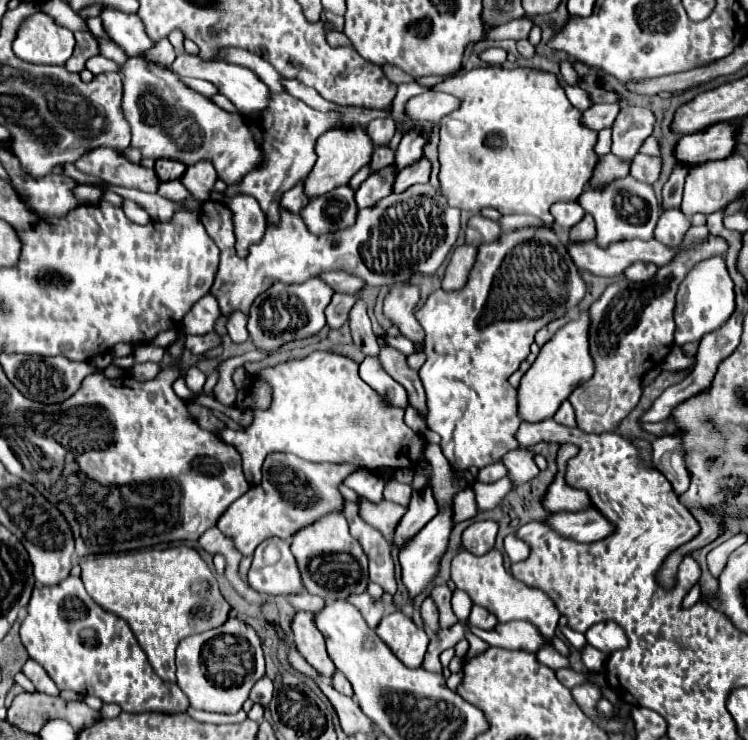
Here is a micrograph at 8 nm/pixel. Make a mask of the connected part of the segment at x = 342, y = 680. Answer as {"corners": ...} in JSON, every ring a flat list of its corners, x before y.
{"corners":[[335,672,335,676,333,676,333,688,335,688,337,692,345,694,345,696,353,696,353,688,351,688,349,680,347,680,341,672]]}

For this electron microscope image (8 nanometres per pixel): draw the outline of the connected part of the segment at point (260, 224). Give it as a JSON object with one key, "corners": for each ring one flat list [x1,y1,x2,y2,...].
{"corners":[[215,192,215,196,211,196,211,198,221,200,221,202,225,202,231,208,233,222,235,222,235,234,237,234,237,248,247,248,251,244,257,244,263,238,263,232,265,232,265,216,263,216,263,210,259,208,259,204,257,204,257,200,253,196,239,194,239,196,235,196,235,200,223,200]]}

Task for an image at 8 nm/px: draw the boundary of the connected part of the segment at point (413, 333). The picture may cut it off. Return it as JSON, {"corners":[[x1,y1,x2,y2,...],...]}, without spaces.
{"corners":[[393,286,391,292,385,296,383,312,393,324,401,330,405,338,413,344,421,344,425,340,425,332,421,324,415,320,415,304,419,302,419,288,417,286]]}

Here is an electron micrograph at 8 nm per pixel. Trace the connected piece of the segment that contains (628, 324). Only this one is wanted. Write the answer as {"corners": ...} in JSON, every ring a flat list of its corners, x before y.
{"corners":[[709,234,707,240,681,250,669,264,661,266,655,278,647,282,615,282,589,308,589,340,597,372,591,380,577,386,569,396,571,404,575,404,577,426,583,432,611,432,637,406,643,392,639,388,639,380,643,380,643,376,651,368,657,368,663,362,663,358,671,352,675,332,673,308,679,284,699,260,705,260,707,256,715,254,725,254,727,246,729,244,721,236]]}

